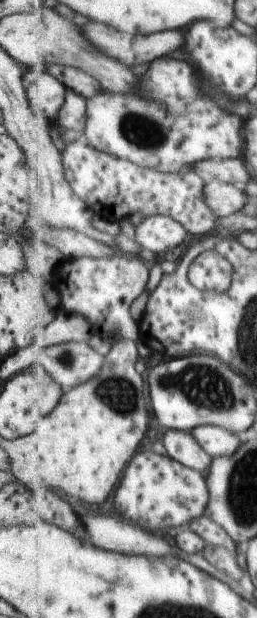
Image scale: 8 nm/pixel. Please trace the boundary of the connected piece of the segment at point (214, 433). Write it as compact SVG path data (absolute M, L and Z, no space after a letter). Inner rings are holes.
M202 426L192 430L194 439L210 454L213 460L228 457L237 452L241 440L236 432L226 431L221 427Z

